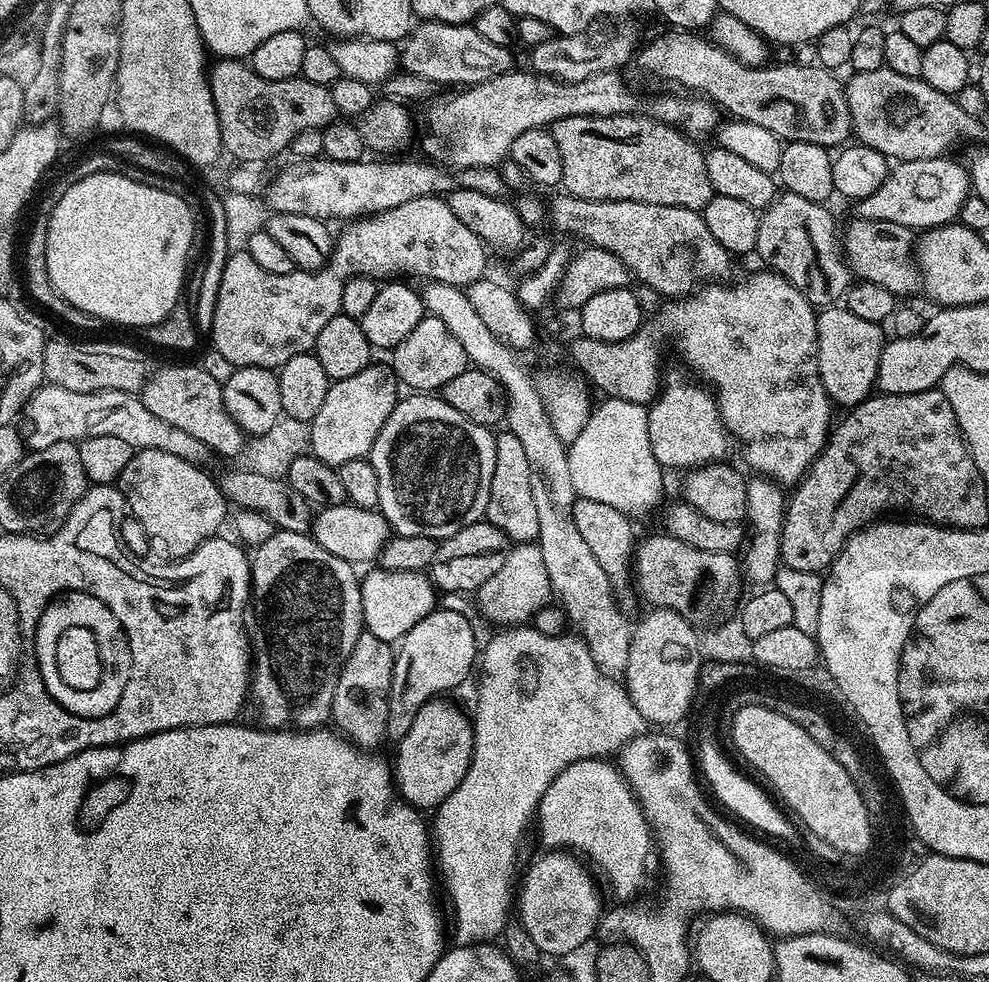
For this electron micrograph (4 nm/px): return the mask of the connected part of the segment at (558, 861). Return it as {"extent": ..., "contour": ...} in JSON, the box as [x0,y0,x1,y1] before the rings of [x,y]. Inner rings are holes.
{"extent":[514,850,602,957],"contour":[[[548,850],[543,854],[545,856],[538,857],[529,866],[524,881],[518,884],[514,904],[520,907],[520,927],[534,938],[534,946],[538,946],[541,954],[545,957],[564,956],[567,952],[578,951],[591,936],[597,935],[602,915],[600,892],[592,881],[593,873],[573,853]]]}

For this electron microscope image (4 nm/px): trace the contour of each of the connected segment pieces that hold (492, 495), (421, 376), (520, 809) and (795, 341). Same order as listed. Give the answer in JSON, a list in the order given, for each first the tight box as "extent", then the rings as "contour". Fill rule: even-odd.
[{"extent":[484,430,538,544],"contour":[[[507,430],[501,431],[502,434],[496,440],[496,445],[492,448],[492,477],[486,480],[486,488],[488,484],[488,501],[484,504],[484,512],[486,515],[487,523],[493,524],[498,530],[502,530],[502,534],[506,534],[509,541],[515,542],[516,544],[526,544],[536,540],[538,534],[538,510],[534,506],[534,494],[530,494],[530,465],[526,459],[526,449],[523,448],[522,442],[518,442],[518,438],[514,438],[514,434]]]},{"extent":[390,314,470,394],"contour":[[[427,314],[418,322],[418,326],[414,326],[414,330],[410,330],[410,334],[406,334],[406,338],[402,338],[402,342],[398,342],[396,348],[391,349],[390,356],[390,367],[397,381],[416,394],[439,393],[446,382],[458,378],[458,374],[470,366],[466,350],[462,350],[462,342],[458,342],[458,338],[446,330],[446,322]]]},{"extent":[430,626,649,945],"contour":[[[508,626],[497,631],[482,648],[478,660],[480,689],[476,692],[476,716],[474,712],[472,726],[474,750],[470,766],[454,794],[435,809],[436,821],[430,824],[434,864],[439,879],[440,876],[444,879],[444,888],[452,903],[452,916],[456,919],[456,936],[460,939],[457,941],[461,945],[482,944],[503,937],[509,919],[508,904],[510,908],[514,892],[511,882],[516,846],[550,782],[574,762],[604,758],[609,755],[607,752],[619,753],[628,744],[624,728],[640,728],[643,733],[649,731],[648,721],[640,724],[642,714],[638,714],[625,689],[617,681],[616,685],[596,665],[592,657],[595,655],[583,639],[575,639],[571,640],[568,634],[538,634],[538,630],[530,626]]]},{"extent":[660,270,834,486],"contour":[[[771,270],[763,271],[756,272],[753,276],[738,281],[737,284],[732,284],[733,282],[713,282],[701,287],[690,296],[676,298],[665,303],[668,305],[660,312],[660,332],[664,336],[669,336],[676,343],[681,358],[685,360],[683,363],[714,393],[720,423],[724,425],[729,437],[735,443],[736,440],[740,443],[740,452],[744,455],[745,462],[753,468],[751,471],[761,476],[767,476],[769,480],[774,480],[781,486],[795,486],[808,473],[808,467],[818,458],[818,454],[828,443],[830,429],[834,424],[834,419],[832,420],[834,405],[828,399],[826,390],[822,386],[822,378],[818,370],[817,309],[786,278],[782,278]]]}]

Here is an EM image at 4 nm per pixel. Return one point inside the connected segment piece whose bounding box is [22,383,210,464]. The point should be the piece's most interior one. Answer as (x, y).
(53, 414)

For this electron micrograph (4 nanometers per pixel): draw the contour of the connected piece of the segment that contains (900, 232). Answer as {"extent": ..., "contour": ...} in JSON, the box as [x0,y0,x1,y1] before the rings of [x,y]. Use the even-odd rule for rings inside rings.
{"extent":[842,218,918,298],"contour":[[[852,218],[848,229],[842,232],[842,247],[845,257],[855,275],[861,280],[869,280],[875,284],[886,286],[897,298],[908,298],[918,288],[918,273],[914,259],[914,232],[906,226],[898,226],[898,222],[882,222],[881,220],[862,220]]]}

